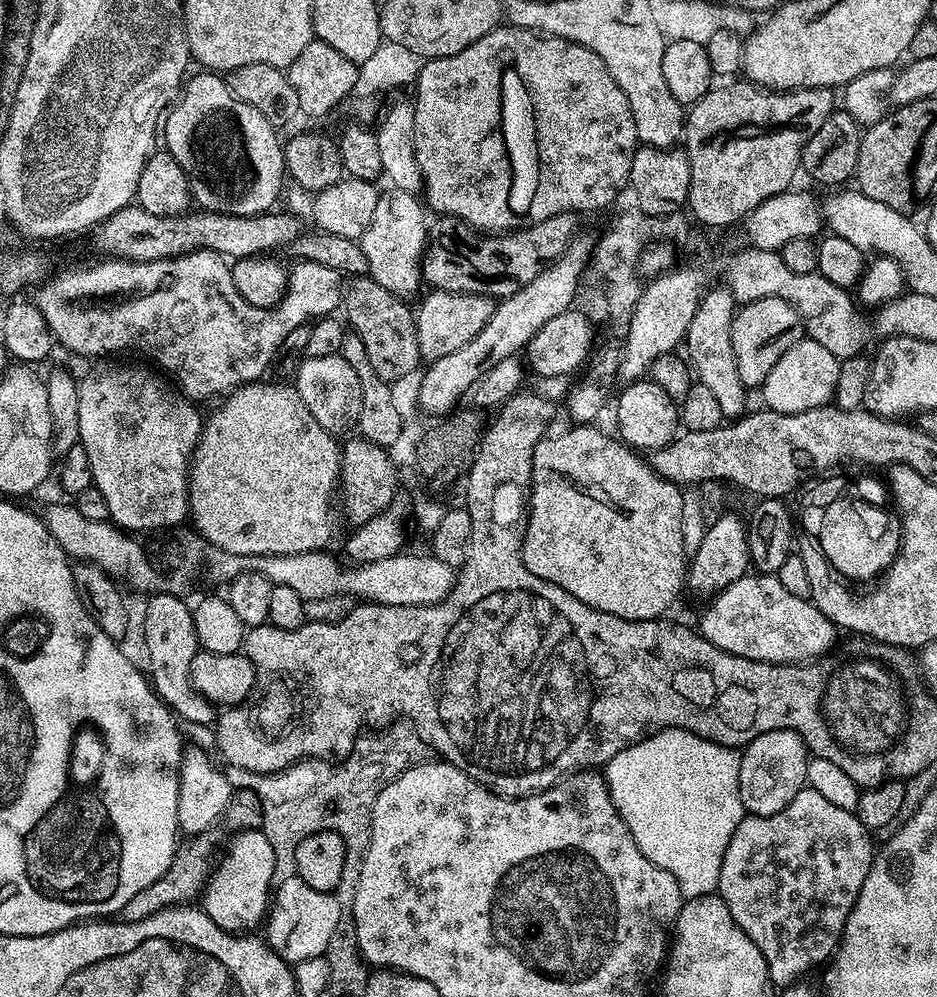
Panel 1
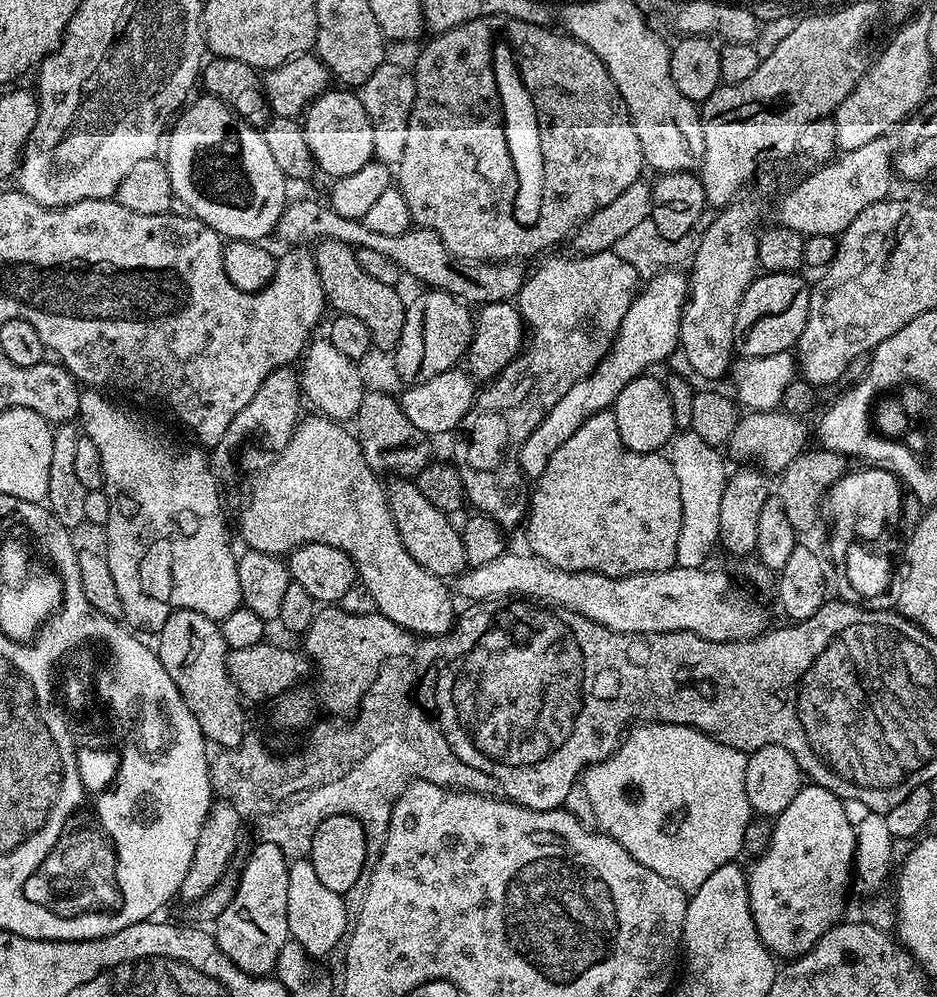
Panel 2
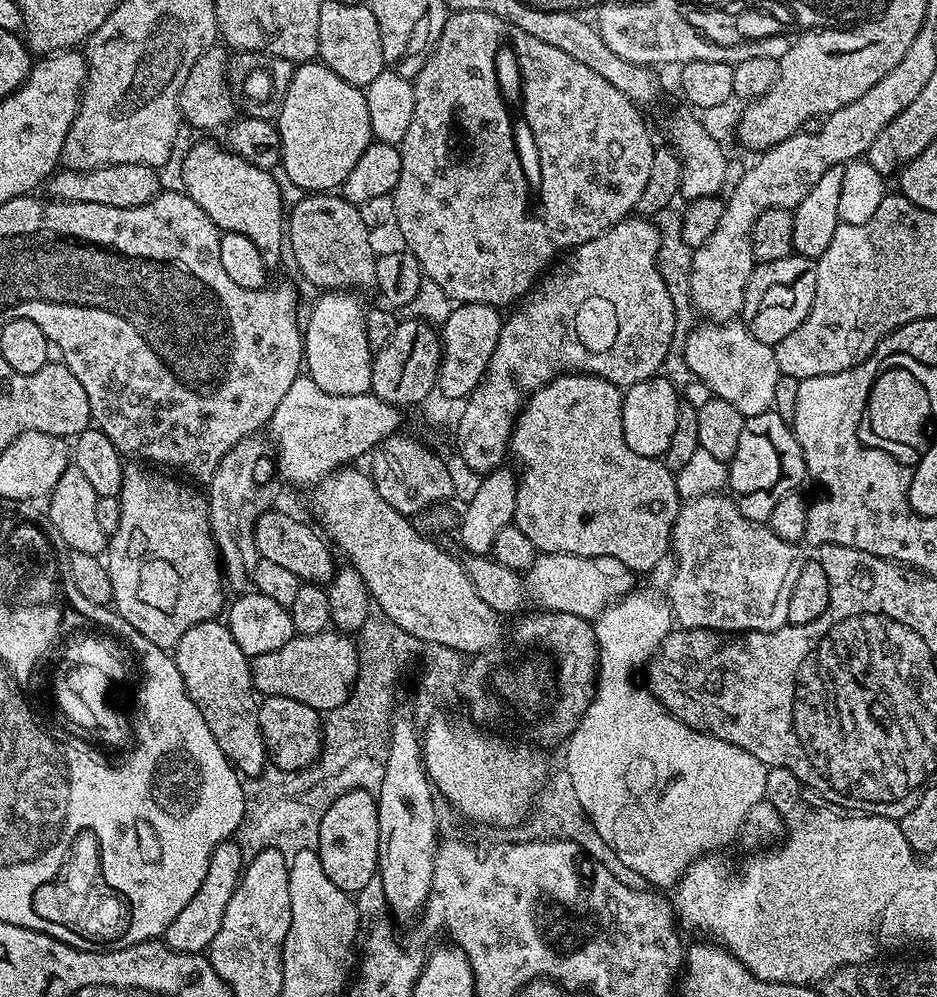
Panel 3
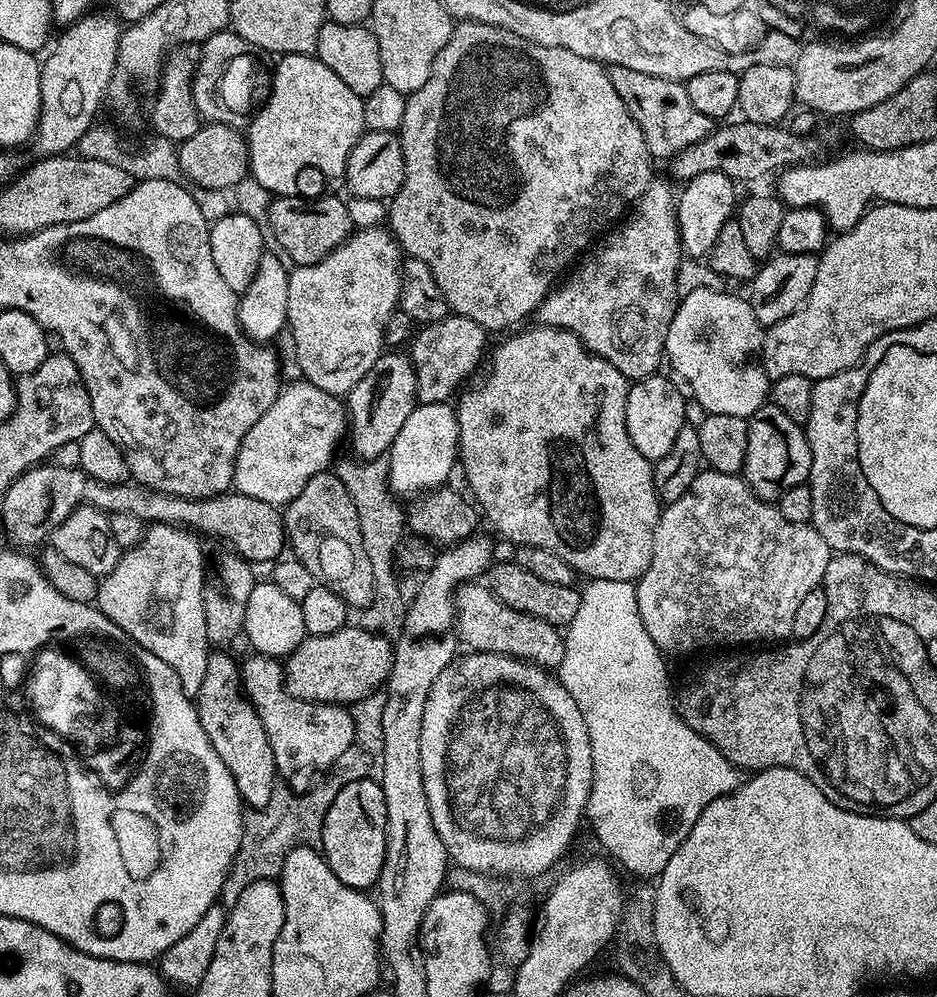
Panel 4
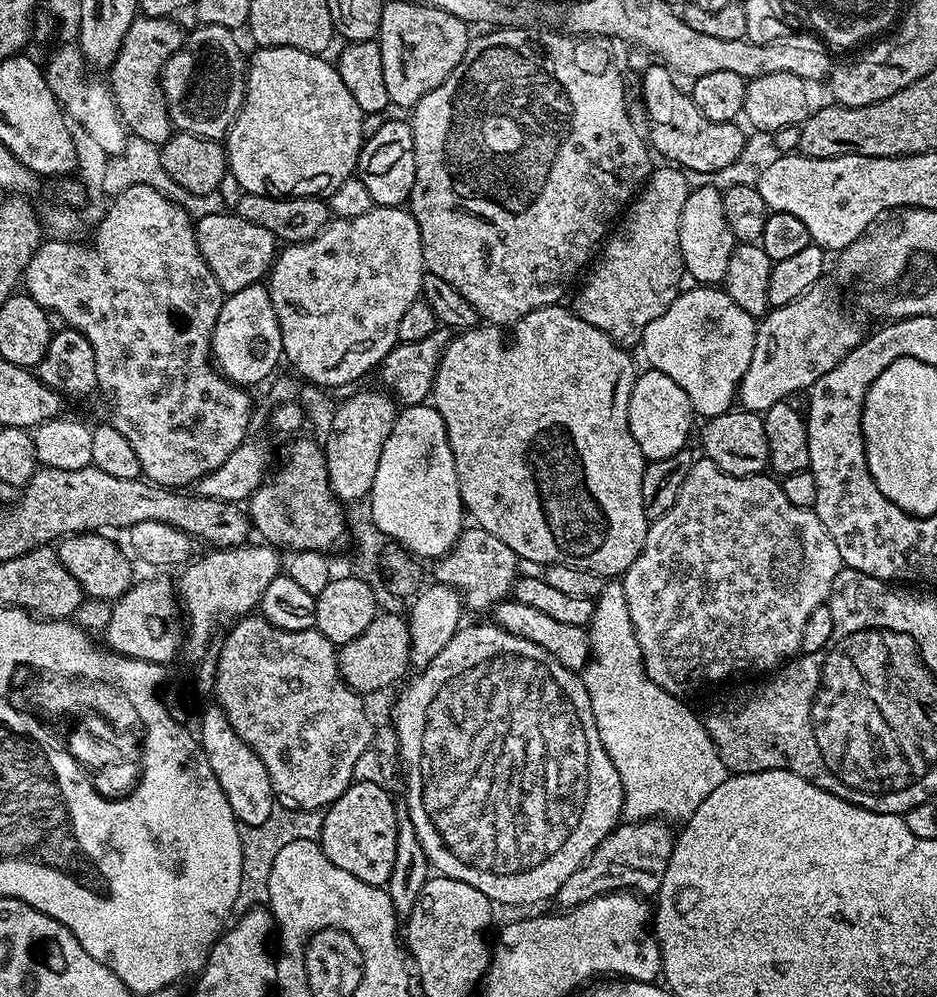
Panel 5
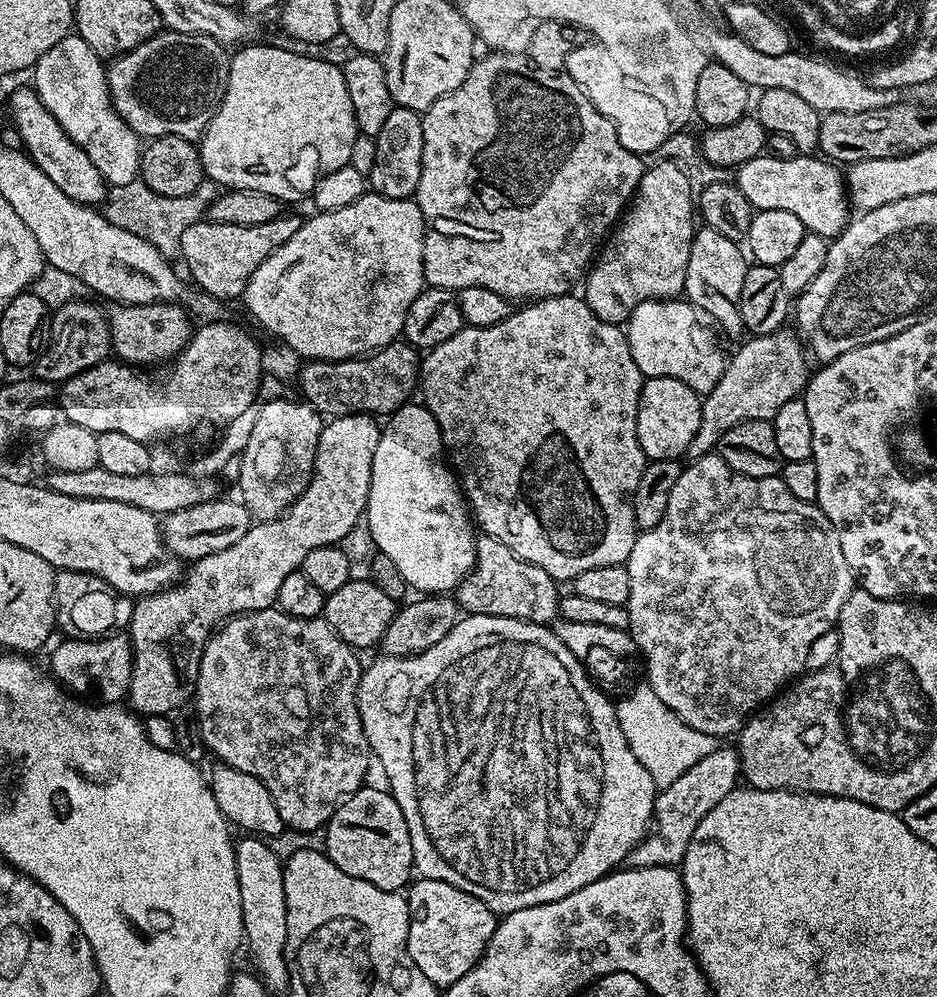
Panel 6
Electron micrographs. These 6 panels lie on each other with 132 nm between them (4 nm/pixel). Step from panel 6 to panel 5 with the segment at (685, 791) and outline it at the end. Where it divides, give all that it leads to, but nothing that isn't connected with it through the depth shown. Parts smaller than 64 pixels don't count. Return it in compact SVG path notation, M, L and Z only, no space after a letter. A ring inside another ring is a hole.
M638 820L621 822L601 844L592 852L592 856L566 882L562 890L554 897L560 906L575 906L602 896L606 892L631 890L645 898L657 895L662 886L662 878L666 878L666 866L670 866L674 832L671 832L665 821Z

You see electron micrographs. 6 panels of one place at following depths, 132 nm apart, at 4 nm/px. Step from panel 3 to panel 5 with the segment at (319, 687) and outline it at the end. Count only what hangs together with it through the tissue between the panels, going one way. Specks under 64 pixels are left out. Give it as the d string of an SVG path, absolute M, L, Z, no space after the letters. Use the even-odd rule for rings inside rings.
M381 611L374 622L370 622L370 626L358 634L358 638L339 645L336 661L341 678L355 692L369 694L368 692L380 692L383 688L390 687L395 680L403 681L404 671L409 671L410 668L409 658L410 634L407 619L401 613Z

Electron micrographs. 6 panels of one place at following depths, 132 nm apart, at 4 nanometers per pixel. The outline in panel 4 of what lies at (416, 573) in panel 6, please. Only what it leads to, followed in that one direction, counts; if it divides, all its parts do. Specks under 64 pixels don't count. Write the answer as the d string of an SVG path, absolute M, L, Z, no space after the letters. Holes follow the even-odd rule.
M451 403L421 404L406 418L398 438L394 438L387 455L389 458L389 489L397 497L423 494L433 488L449 483L448 475L458 464L460 431L456 421L456 410Z

